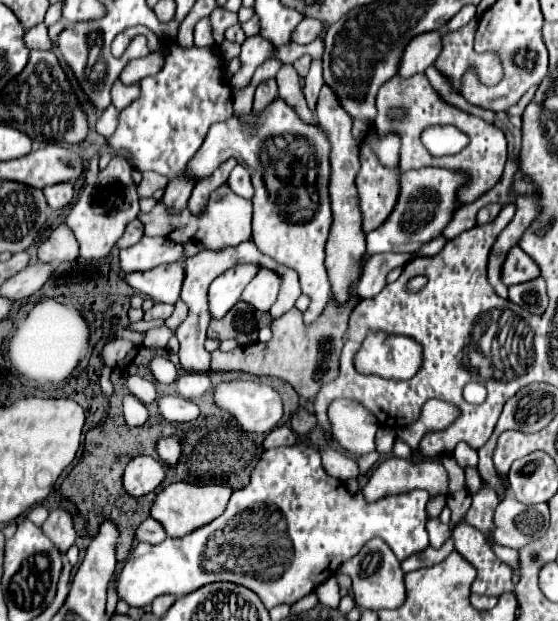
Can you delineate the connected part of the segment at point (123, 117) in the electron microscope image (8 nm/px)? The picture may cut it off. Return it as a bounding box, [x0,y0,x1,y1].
[107,27,233,177]

